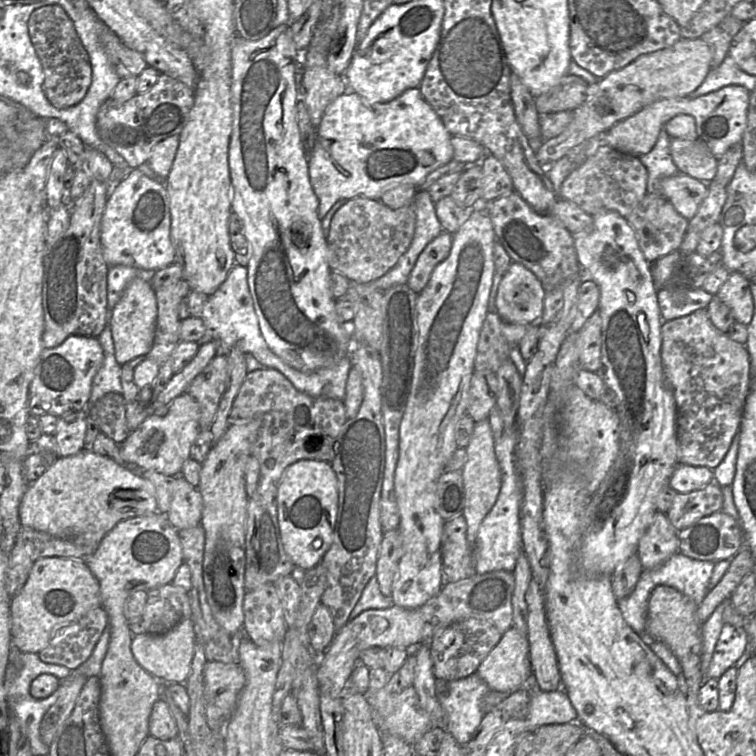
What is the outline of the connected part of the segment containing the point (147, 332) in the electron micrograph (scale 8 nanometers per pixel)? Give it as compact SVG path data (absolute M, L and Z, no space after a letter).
M141 278L131 280L115 305L110 321L115 358L120 365L124 365L138 356L146 355L151 350L157 315L157 299L150 283Z

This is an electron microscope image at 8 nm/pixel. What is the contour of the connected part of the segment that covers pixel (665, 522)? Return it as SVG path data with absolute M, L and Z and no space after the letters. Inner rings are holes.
M657 512L651 525L641 537L638 556L644 570L653 569L679 552L678 531L667 516Z

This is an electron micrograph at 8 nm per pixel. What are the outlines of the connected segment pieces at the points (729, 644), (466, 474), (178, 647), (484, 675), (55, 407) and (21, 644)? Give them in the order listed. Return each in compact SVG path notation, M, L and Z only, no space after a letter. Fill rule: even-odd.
M724 623L705 674L706 678L719 679L726 670L738 666L747 647L748 636L745 629Z
M488 418L475 422L473 434L466 447L467 460L462 468L465 491L465 506L463 516L467 522L467 540L474 549L479 527L495 504L502 484L502 473L495 455L495 439Z
M188 618L165 634L133 635L131 649L138 663L157 680L185 683L191 668L195 642L194 623L192 618Z
M511 626L476 670L490 690L513 693L533 685L530 645L527 635Z
M70 335L57 347L44 348L29 387L28 407L31 415L63 417L88 410L95 375L103 364L103 348L96 337Z
M67 557L38 558L33 563L25 585L11 599L12 644L22 652L38 654L48 645L55 628L78 620L98 606L101 606L100 585L87 562Z

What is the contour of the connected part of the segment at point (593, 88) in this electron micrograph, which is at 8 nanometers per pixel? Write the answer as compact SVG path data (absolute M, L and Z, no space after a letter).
M681 38L674 45L652 53L639 56L629 65L611 72L606 77L599 79L596 85L590 85L590 91L585 101L573 111L572 120L566 129L558 136L549 139L535 152L542 169L548 164L553 164L561 159L572 148L587 142L591 138L599 137L608 131L617 122L637 113L649 104L665 99L687 97L696 90L707 77L711 70L712 49L701 38Z

